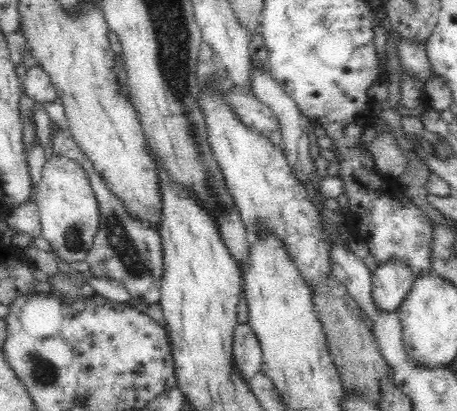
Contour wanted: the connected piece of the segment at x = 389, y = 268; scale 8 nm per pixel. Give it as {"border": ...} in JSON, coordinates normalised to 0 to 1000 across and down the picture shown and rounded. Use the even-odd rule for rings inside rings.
{"border":[[[875,633],[829,642],[814,662],[812,681],[812,723],[838,759],[867,759],[910,686],[895,647]]]}

